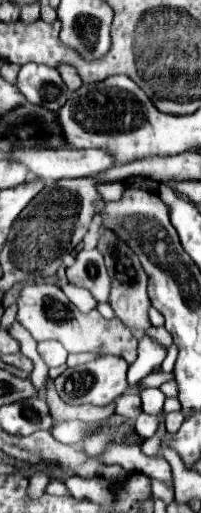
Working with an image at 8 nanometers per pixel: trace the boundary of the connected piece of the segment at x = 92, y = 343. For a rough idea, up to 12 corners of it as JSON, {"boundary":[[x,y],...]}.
{"boundary":[[28,283],[18,323],[68,353],[132,363],[138,339],[120,319],[82,315],[52,283]]}

